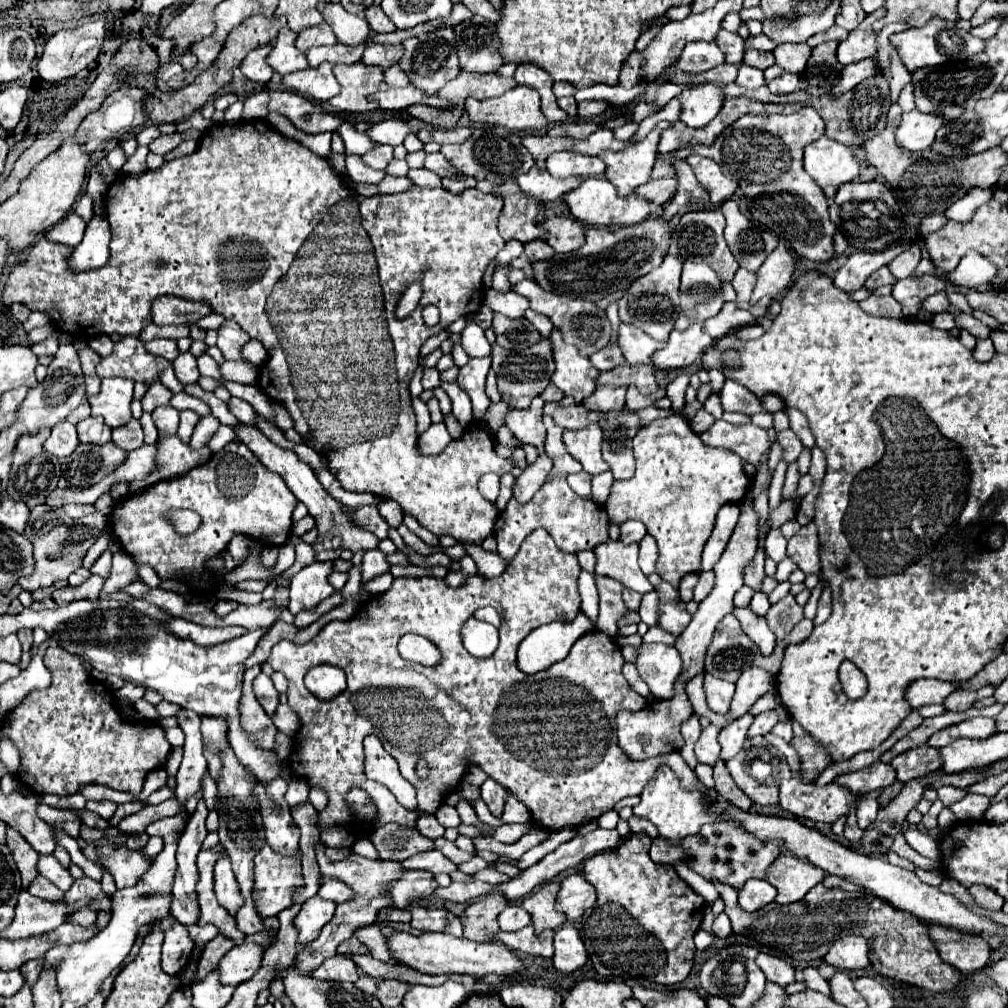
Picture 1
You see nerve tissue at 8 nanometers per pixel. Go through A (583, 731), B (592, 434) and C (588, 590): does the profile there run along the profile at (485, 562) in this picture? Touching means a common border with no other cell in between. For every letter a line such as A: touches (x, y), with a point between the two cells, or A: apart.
A: touches (494, 576)
B: apart
C: apart

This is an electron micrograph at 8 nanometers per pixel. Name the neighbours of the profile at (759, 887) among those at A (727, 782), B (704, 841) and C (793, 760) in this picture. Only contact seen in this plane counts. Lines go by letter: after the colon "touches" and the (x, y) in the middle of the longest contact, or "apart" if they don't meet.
A: apart
B: touches (748, 880)
C: apart

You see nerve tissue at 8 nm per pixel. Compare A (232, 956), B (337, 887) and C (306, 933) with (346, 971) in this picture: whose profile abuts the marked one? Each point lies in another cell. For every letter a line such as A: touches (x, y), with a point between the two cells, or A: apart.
A: apart
B: apart
C: apart

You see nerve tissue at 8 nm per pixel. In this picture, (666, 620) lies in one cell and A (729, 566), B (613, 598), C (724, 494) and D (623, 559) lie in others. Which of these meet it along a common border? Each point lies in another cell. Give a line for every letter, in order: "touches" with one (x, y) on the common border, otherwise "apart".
A: touches (685, 627)
B: apart
C: touches (666, 580)
D: touches (649, 582)

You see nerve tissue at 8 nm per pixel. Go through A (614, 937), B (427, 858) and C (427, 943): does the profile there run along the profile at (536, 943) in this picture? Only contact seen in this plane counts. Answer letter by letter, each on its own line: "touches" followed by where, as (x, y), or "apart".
A: apart
B: apart
C: touches (505, 945)

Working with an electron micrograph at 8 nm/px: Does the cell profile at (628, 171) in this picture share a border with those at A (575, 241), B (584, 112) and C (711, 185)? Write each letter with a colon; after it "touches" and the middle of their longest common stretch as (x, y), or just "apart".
A: apart
B: apart
C: apart

